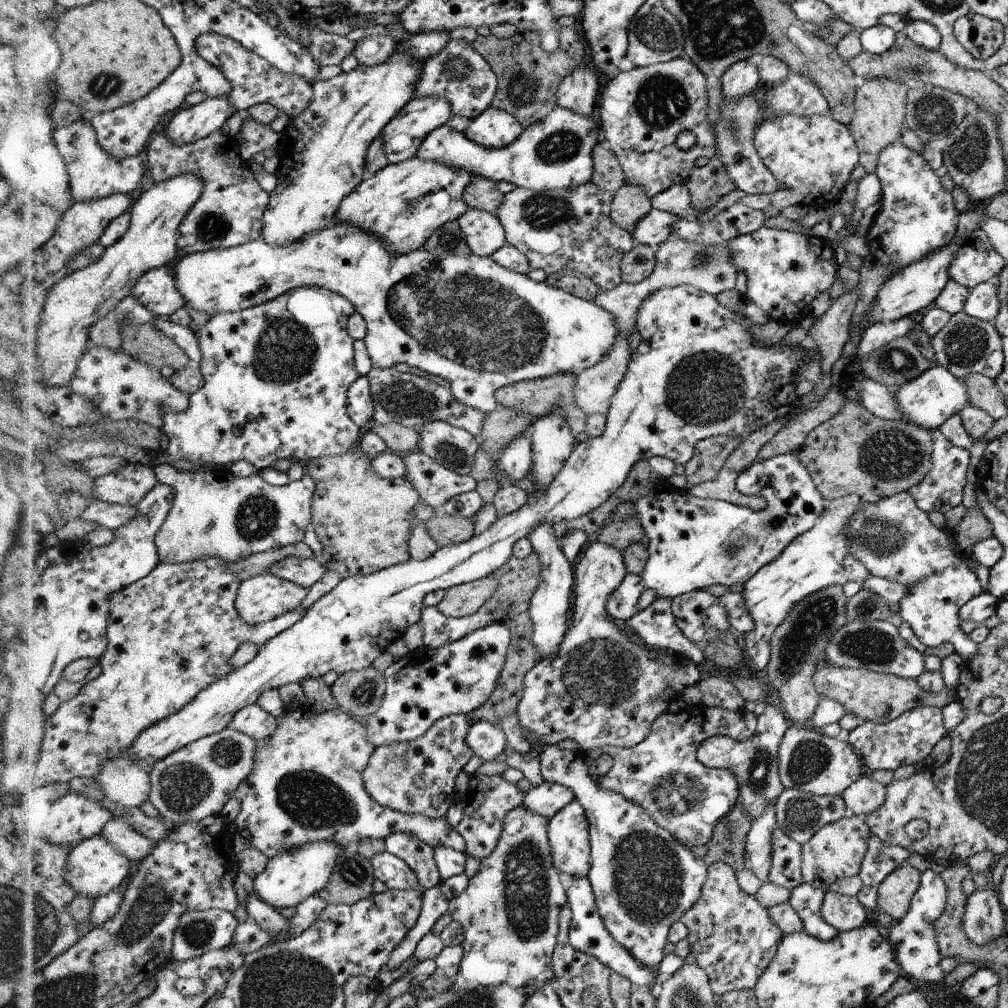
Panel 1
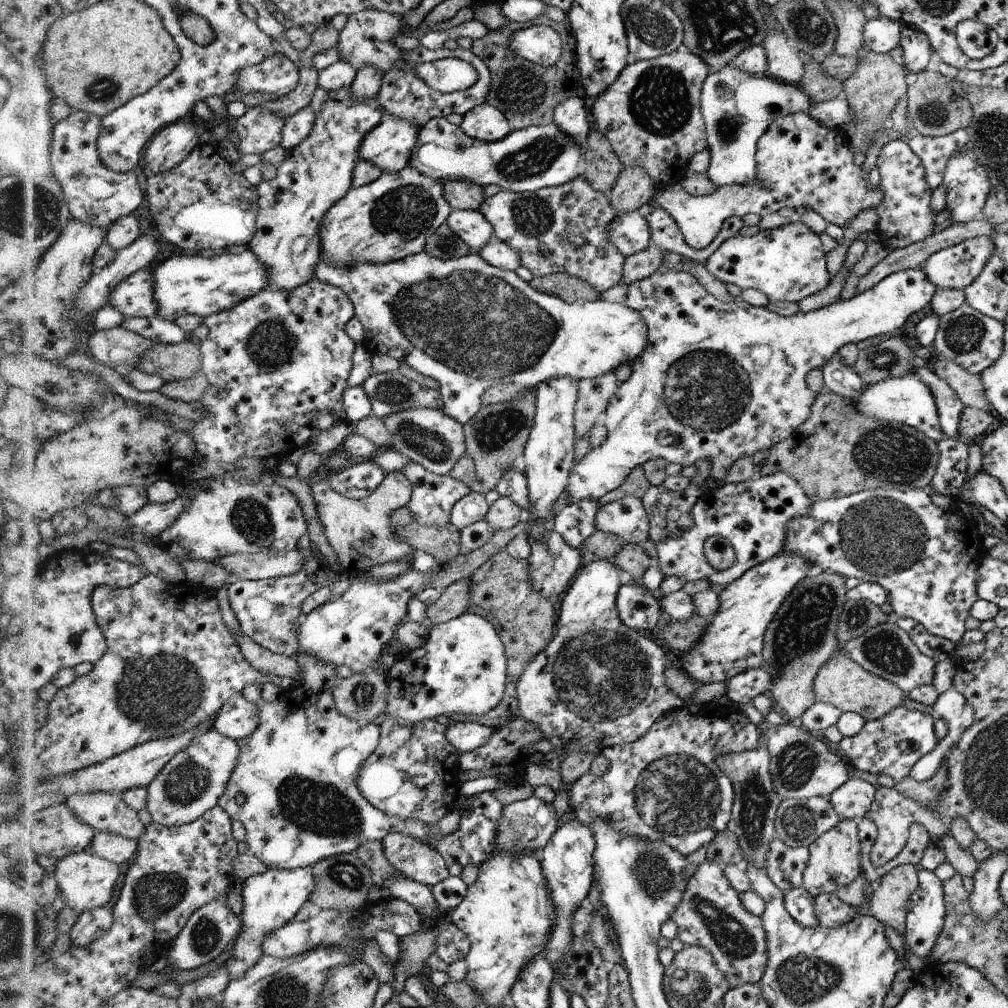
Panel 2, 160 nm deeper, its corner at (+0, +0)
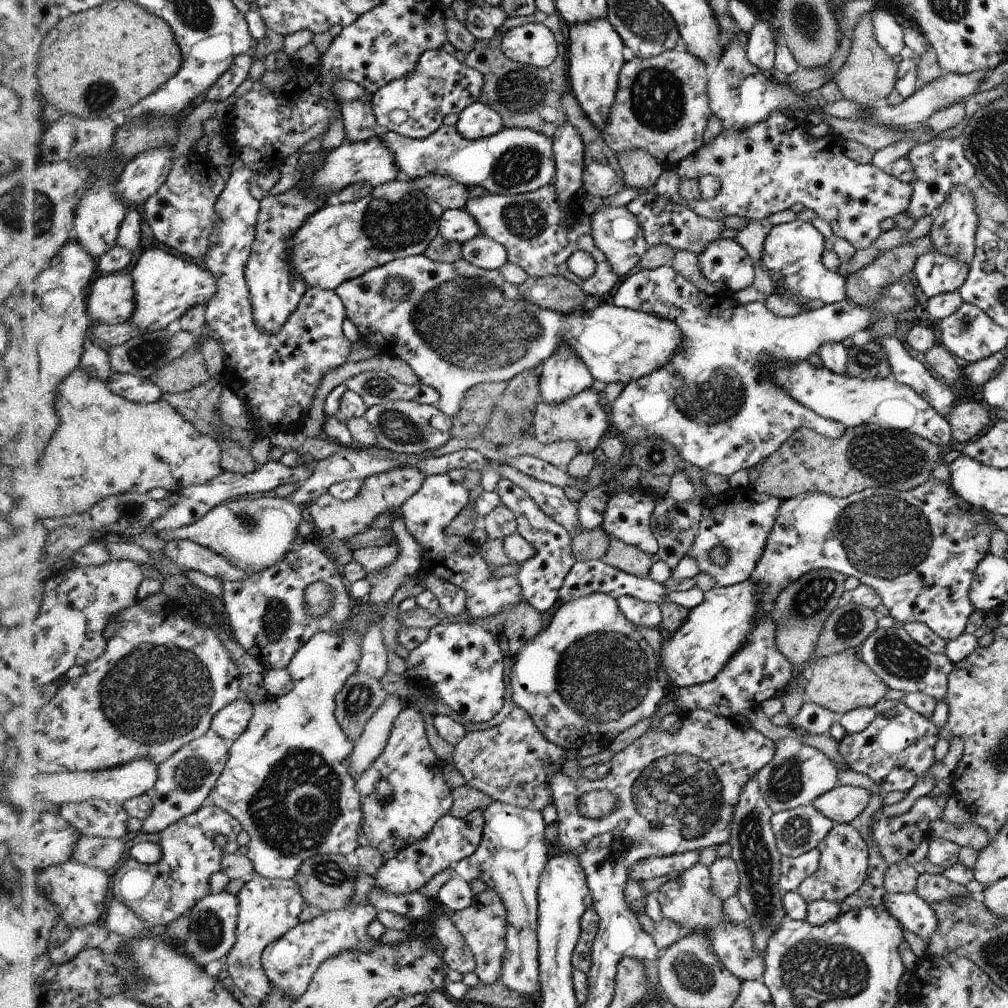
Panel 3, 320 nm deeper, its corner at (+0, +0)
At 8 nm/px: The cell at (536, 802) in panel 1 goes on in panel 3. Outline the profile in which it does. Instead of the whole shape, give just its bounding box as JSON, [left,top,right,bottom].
[454,802,553,999]

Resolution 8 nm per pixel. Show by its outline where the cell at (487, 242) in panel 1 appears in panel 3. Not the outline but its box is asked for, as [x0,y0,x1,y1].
[439,209,481,243]

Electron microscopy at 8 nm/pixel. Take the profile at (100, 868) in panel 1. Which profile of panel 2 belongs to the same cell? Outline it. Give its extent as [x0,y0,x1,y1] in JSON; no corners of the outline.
[55,849,122,914]

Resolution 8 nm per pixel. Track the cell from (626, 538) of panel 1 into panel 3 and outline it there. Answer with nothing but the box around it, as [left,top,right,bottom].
[571,527,609,562]

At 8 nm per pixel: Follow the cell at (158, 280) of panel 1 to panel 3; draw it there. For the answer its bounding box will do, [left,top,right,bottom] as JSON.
[87,271,138,325]

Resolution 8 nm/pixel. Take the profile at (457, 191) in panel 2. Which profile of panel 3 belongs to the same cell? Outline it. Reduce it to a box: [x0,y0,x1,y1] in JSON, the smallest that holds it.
[411,175,468,210]

